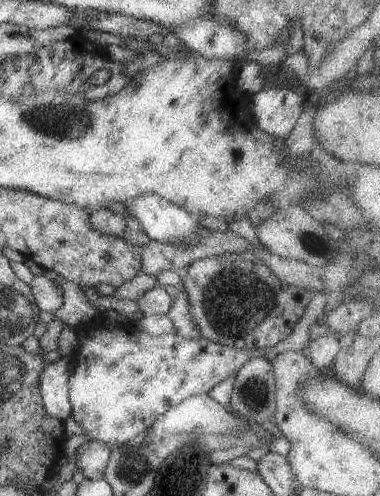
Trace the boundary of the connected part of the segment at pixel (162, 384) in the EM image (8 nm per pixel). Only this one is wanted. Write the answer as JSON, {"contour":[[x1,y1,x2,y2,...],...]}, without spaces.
{"contour":[[119,326,110,330,81,327,79,333,79,345,72,355,75,368,68,382,71,415,90,441,100,441,112,448,124,445,150,429,162,414,180,402,194,395,208,393,216,384,234,376,250,358,266,356,270,360,273,356,272,349,236,350,204,337,188,340,176,333,156,336,142,330,128,330]]}

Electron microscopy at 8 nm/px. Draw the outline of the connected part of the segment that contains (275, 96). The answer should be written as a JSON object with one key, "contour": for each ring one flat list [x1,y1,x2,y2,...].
{"contour":[[264,87,251,96,249,109,260,130,272,137,286,140,296,126,306,97,290,88]]}

